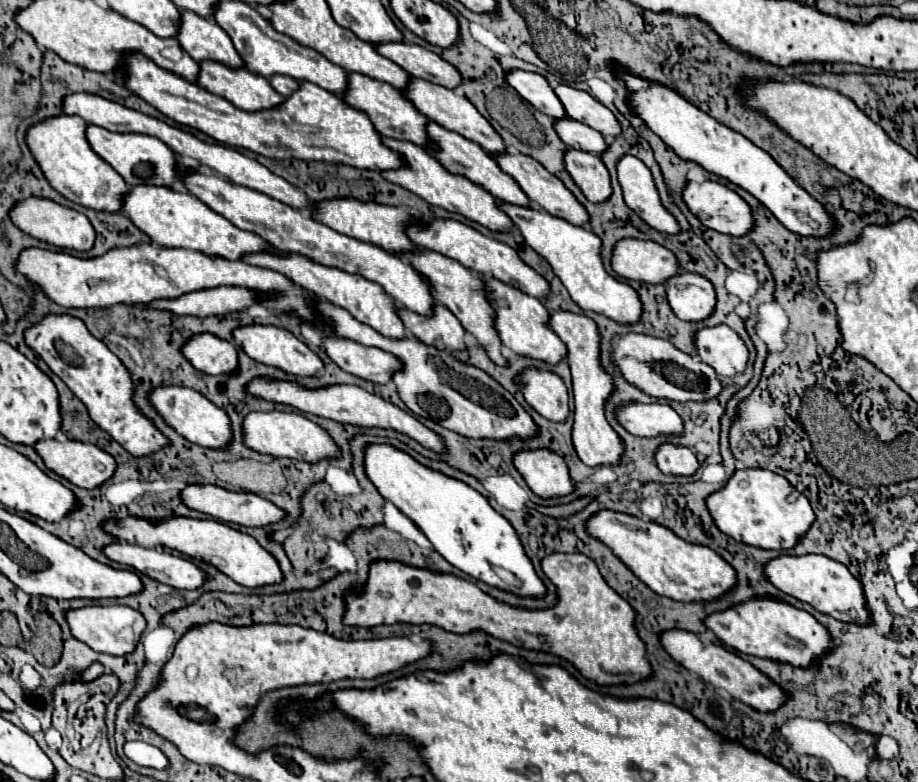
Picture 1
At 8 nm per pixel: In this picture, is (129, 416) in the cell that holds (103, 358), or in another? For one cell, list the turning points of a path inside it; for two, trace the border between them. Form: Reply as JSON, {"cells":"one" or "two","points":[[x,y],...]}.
{"cells":"one","points":[[111,388]]}

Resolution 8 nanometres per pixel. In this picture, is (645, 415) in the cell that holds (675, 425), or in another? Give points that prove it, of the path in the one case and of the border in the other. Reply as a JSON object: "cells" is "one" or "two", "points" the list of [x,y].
{"cells":"one","points":[[659,423]]}

